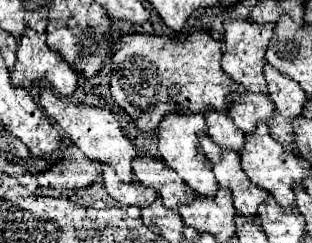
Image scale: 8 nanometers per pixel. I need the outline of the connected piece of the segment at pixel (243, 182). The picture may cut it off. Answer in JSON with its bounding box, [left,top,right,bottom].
[200,131,268,219]

